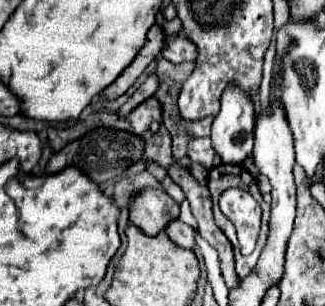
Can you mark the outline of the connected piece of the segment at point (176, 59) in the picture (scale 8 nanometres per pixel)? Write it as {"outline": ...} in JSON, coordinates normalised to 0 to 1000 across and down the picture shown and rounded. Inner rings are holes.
{"outline":[[[569,114],[545,121],[514,121],[508,154],[502,154],[502,186],[526,206],[563,206],[563,199],[600,199],[606,193],[606,160],[588,127]]]}

